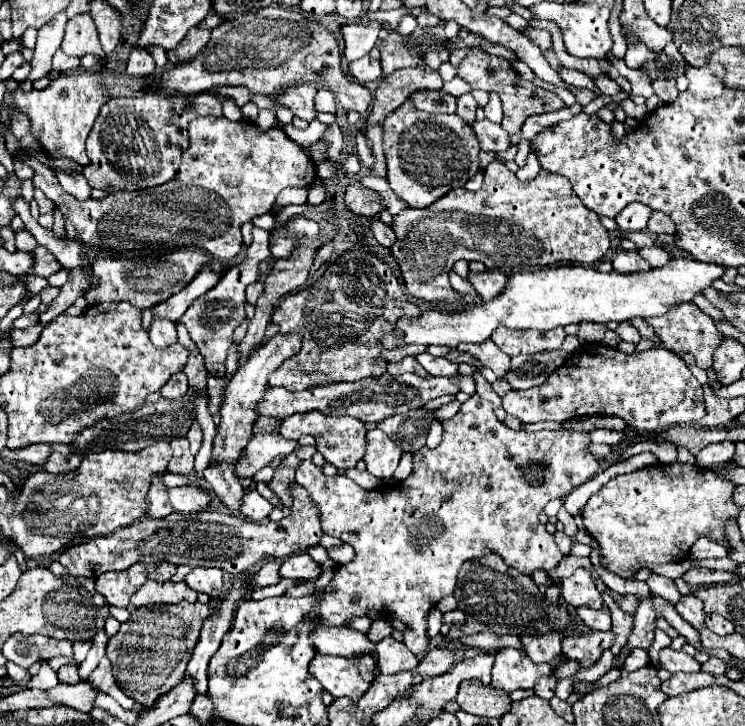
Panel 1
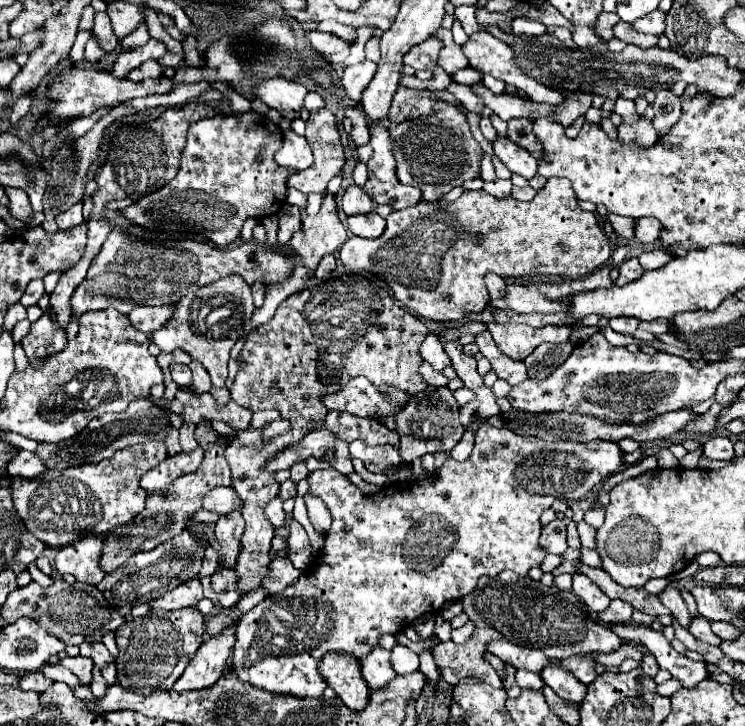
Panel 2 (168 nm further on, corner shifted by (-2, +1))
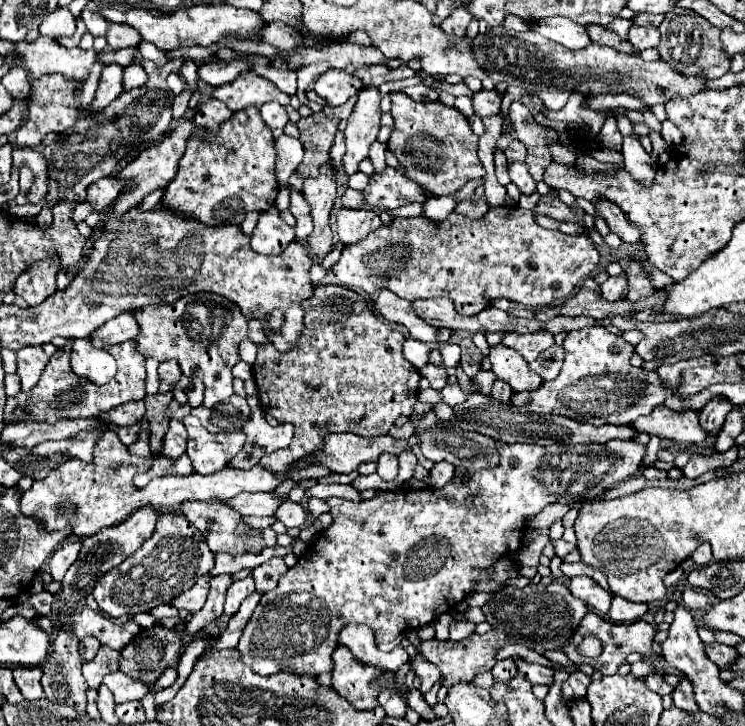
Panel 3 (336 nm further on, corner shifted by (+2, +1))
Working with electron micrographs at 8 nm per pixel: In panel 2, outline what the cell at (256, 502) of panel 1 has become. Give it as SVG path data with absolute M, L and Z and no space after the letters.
M275 497L275 499L271 499L271 501L263 507L263 513L265 513L265 517L271 521L273 527L283 527L283 525L285 525L285 513L283 513L281 505L283 505L283 501L281 501L279 497Z

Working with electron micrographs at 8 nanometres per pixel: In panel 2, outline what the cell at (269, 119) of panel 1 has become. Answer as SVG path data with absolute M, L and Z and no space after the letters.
M281 77L267 79L255 87L257 99L265 101L269 105L269 109L277 111L281 117L289 117L289 119L299 117L307 93L309 93L309 89L305 85L287 81Z

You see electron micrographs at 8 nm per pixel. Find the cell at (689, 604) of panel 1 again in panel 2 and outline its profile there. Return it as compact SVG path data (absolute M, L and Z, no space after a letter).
M703 615L691 617L689 631L695 635L695 639L705 641L705 643L711 643L711 645L719 645L719 641L721 641L721 639L711 631L711 623L709 623L707 617L703 617Z

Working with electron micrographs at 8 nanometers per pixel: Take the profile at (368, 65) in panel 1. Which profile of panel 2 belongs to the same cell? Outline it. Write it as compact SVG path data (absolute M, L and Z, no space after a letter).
M363 61L351 67L345 67L343 77L341 77L341 87L345 89L347 97L359 103L359 97L363 95L363 89L371 83L371 77L375 77L377 65L373 61Z

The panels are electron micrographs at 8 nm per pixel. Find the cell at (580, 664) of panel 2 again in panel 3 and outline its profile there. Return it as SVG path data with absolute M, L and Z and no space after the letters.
M575 671L569 675L569 679L563 683L563 697L565 699L585 699L585 693L587 693L587 687L591 685L591 677L581 673L581 671Z

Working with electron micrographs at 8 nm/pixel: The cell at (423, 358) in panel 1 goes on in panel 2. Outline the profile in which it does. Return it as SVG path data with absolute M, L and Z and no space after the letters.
M429 335L421 343L421 349L419 351L421 351L423 361L427 361L429 365L433 365L435 371L443 371L445 367L451 367L451 359L447 357L447 353L443 349L443 343L435 335Z

